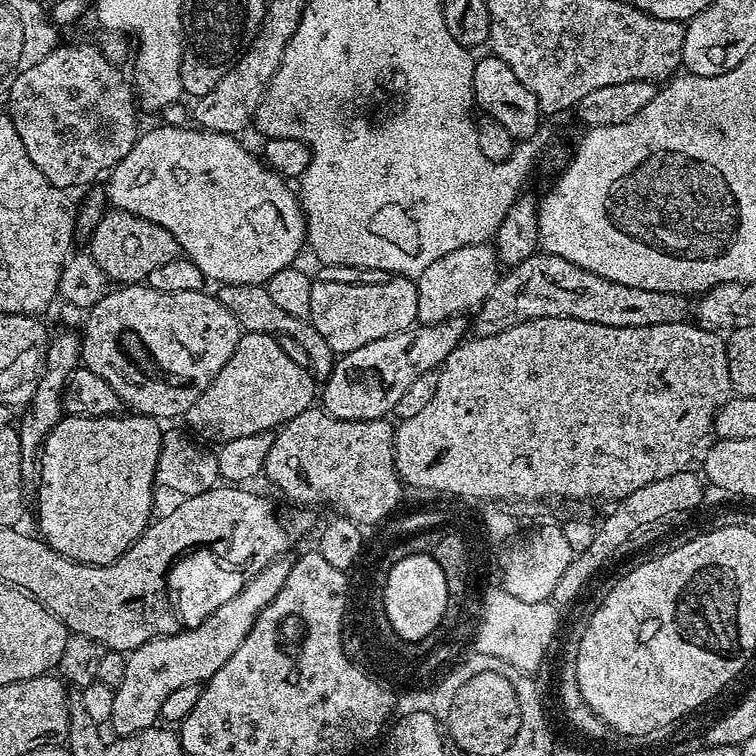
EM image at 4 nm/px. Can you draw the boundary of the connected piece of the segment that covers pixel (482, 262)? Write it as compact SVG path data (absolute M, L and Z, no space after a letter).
M491 243L471 244L450 250L450 254L438 258L438 262L430 262L430 266L426 266L416 280L417 321L420 324L437 324L452 316L471 313L480 307L490 290L494 290L501 275L502 265Z

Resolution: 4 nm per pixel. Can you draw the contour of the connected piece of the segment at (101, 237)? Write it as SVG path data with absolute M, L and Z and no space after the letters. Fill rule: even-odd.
M119 210L105 211L104 217L94 226L90 237L90 251L94 262L108 275L109 281L117 285L139 284L147 281L150 270L181 255L178 242L170 230L158 226L141 216Z

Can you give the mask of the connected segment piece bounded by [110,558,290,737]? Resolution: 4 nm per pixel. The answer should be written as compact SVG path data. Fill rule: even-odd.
M277 558L266 565L230 602L218 606L206 622L184 628L173 636L153 635L151 640L127 653L126 678L117 686L110 728L117 737L133 736L153 727L161 719L162 704L174 690L190 684L203 685L230 662L230 654L242 646L262 609L282 590L288 577L289 561Z

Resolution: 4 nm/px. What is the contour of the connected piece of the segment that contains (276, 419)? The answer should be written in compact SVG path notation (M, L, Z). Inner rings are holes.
M244 332L240 337L238 346L234 346L234 354L218 370L214 382L198 394L198 402L190 406L186 413L188 420L187 431L193 437L204 442L213 440L216 446L230 442L231 439L245 437L250 434L258 434L260 431L271 432L279 429L290 418L302 414L302 410L313 407L314 399L318 396L318 384L307 368L300 368L298 362L294 362L282 351L279 339L267 332Z

